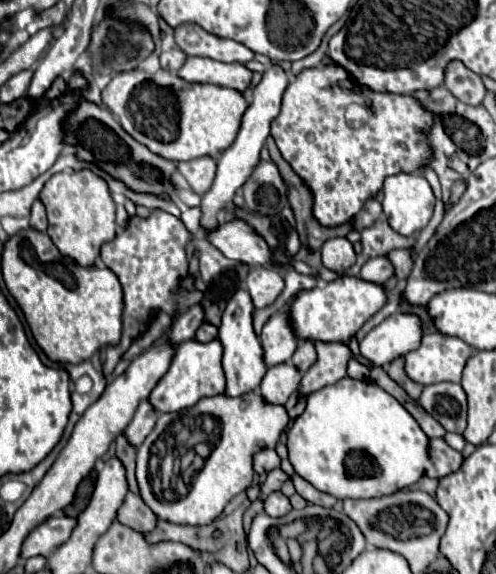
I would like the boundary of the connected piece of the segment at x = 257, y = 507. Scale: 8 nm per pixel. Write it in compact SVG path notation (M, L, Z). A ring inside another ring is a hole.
M262 499L254 501L254 503L248 507L248 511L244 513L244 529L246 529L246 531L250 529L250 525L252 525L252 519L254 519L258 513L262 513L262 511L264 511L264 503L262 503Z

